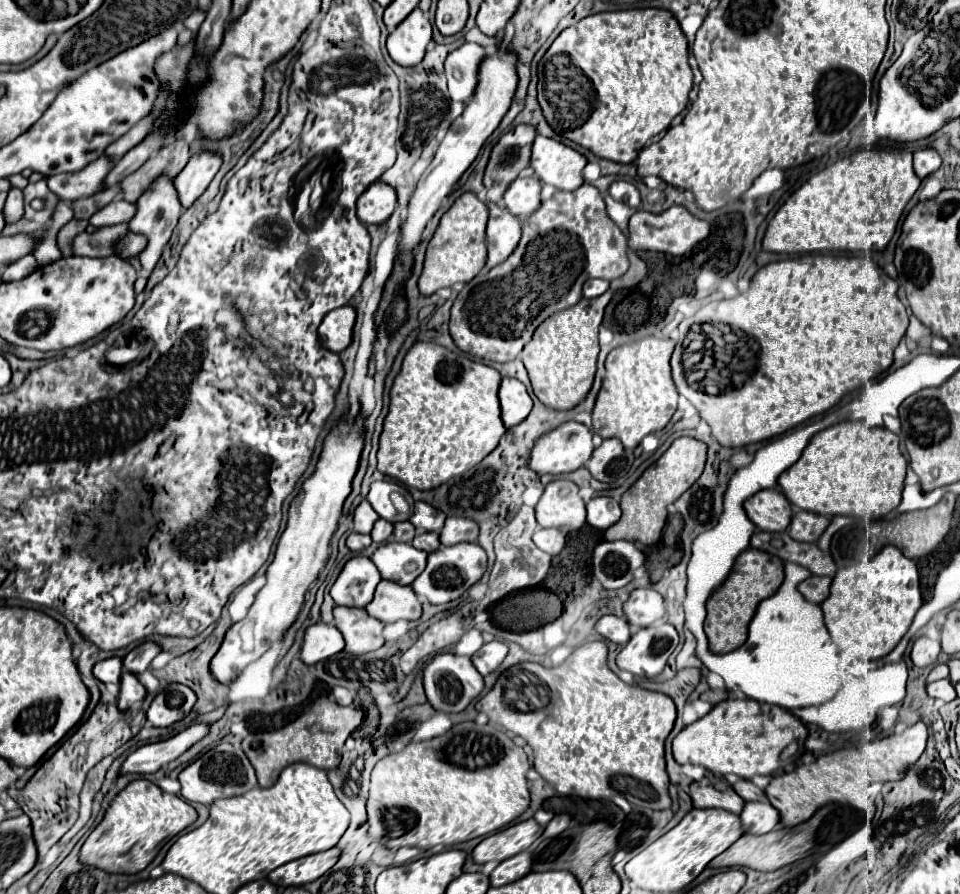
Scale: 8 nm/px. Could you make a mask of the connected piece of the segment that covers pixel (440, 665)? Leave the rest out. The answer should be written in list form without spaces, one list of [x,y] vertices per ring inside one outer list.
[[[437,654],[423,670],[423,688],[427,702],[439,712],[463,712],[473,698],[483,690],[483,676],[475,670],[469,656],[457,654]]]

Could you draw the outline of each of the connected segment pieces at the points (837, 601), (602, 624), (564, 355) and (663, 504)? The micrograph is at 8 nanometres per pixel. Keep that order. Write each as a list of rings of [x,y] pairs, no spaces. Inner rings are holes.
[[[885,546],[871,560],[863,560],[853,566],[841,568],[833,578],[829,598],[821,604],[823,614],[825,614],[825,626],[833,642],[839,648],[849,648],[861,660],[877,660],[877,658],[887,656],[909,630],[919,606],[921,606],[921,590],[919,590],[917,566],[913,560],[905,558],[895,546]]]
[[[607,614],[607,616],[599,618],[597,624],[595,624],[595,630],[597,630],[603,638],[607,638],[607,640],[611,640],[611,642],[615,642],[615,644],[627,644],[629,638],[631,638],[629,622],[627,622],[625,618],[613,616],[613,614]]]
[[[629,248],[629,270],[627,274],[623,274],[621,278],[611,282],[611,288],[599,296],[599,298],[583,298],[577,306],[571,306],[569,310],[565,310],[563,314],[555,314],[551,318],[547,318],[533,334],[533,338],[529,340],[529,344],[523,348],[521,352],[521,360],[529,372],[531,378],[531,386],[535,396],[553,410],[571,410],[575,408],[579,402],[585,400],[585,396],[589,394],[591,386],[593,386],[593,376],[595,376],[595,364],[597,364],[599,354],[599,327],[603,321],[603,310],[609,304],[611,296],[615,290],[621,288],[631,288],[635,284],[639,284],[645,274],[647,274],[647,266],[645,262]]]
[[[677,438],[667,452],[649,466],[643,476],[623,494],[621,508],[623,516],[619,524],[613,524],[605,532],[605,540],[629,540],[645,546],[655,546],[662,539],[663,529],[668,516],[667,506],[673,504],[685,490],[689,490],[697,478],[703,474],[707,460],[707,444],[695,438]]]

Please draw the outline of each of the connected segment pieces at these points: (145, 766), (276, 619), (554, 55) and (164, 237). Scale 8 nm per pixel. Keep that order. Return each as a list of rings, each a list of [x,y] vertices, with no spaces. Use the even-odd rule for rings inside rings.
[[[193,724],[169,740],[145,744],[127,756],[127,760],[119,768],[119,774],[151,774],[151,772],[157,772],[161,766],[169,764],[171,760],[181,756],[185,750],[189,750],[207,732],[209,732],[207,724]]]
[[[343,416],[341,422],[337,422],[325,436],[315,472],[303,482],[301,492],[289,506],[287,528],[279,538],[275,560],[267,570],[267,584],[259,590],[249,614],[227,630],[219,652],[211,660],[211,672],[219,682],[233,682],[245,670],[245,666],[263,656],[269,646],[279,640],[281,634],[297,620],[307,588],[317,580],[329,558],[329,540],[341,518],[343,502],[351,494],[351,482],[359,468],[363,442],[365,424],[359,422],[359,416],[351,422],[347,422]]]
[[[631,8],[631,10],[617,10],[617,12],[601,12],[601,14],[591,14],[583,20],[579,20],[575,26],[565,28],[555,42],[551,44],[551,48],[545,52],[545,56],[539,62],[539,84],[537,84],[537,100],[543,108],[543,116],[549,122],[549,126],[563,138],[591,150],[595,156],[605,158],[605,160],[615,160],[619,164],[629,164],[637,158],[639,150],[645,146],[645,142],[653,136],[657,136],[659,132],[663,132],[665,128],[669,128],[671,120],[685,110],[687,100],[689,100],[689,90],[693,88],[693,72],[691,66],[687,62],[689,58],[689,42],[677,22],[677,18],[669,12],[669,10],[661,10],[661,8]]]
[[[167,176],[155,180],[155,184],[151,186],[151,190],[145,192],[145,194],[139,198],[137,214],[131,218],[129,228],[131,228],[131,232],[141,234],[141,236],[147,238],[145,248],[143,248],[143,250],[139,252],[139,256],[137,256],[137,258],[141,260],[141,266],[143,266],[145,272],[153,272],[155,264],[159,262],[159,258],[161,258],[161,254],[163,254],[165,244],[169,242],[169,238],[171,238],[171,234],[173,234],[173,228],[177,226],[177,220],[179,220],[181,212],[183,212],[183,208],[181,208],[181,204],[179,204],[179,200],[175,198],[173,180],[167,180]]]

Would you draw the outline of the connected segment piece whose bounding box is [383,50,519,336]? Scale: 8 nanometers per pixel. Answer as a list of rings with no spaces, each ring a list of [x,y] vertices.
[[[497,50],[495,54],[487,56],[487,60],[483,60],[483,68],[479,70],[479,84],[475,88],[475,98],[467,104],[465,112],[451,124],[451,128],[447,130],[443,142],[439,144],[431,164],[421,174],[421,178],[417,182],[417,188],[415,188],[415,192],[413,192],[413,196],[411,196],[411,200],[407,204],[405,222],[401,224],[401,240],[397,244],[397,266],[401,270],[391,276],[393,292],[391,292],[389,306],[383,312],[383,330],[385,330],[387,336],[395,334],[405,324],[405,320],[407,320],[405,282],[411,276],[411,270],[413,270],[413,264],[415,264],[415,252],[413,250],[419,246],[427,222],[433,218],[433,214],[441,206],[443,198],[453,188],[453,184],[461,178],[461,174],[477,158],[483,142],[499,126],[501,118],[505,116],[507,108],[511,106],[511,92],[515,92],[517,80],[519,78],[515,76],[515,56],[511,56],[511,50]]]

